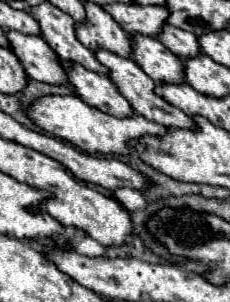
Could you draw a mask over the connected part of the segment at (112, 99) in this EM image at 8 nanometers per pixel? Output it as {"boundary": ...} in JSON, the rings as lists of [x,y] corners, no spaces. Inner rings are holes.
{"boundary":[[[64,62],[68,72],[70,86],[78,92],[78,96],[88,102],[90,106],[112,114],[112,116],[134,116],[132,106],[128,100],[118,92],[114,82],[108,76],[100,76],[96,72],[86,70],[80,64]]]}

